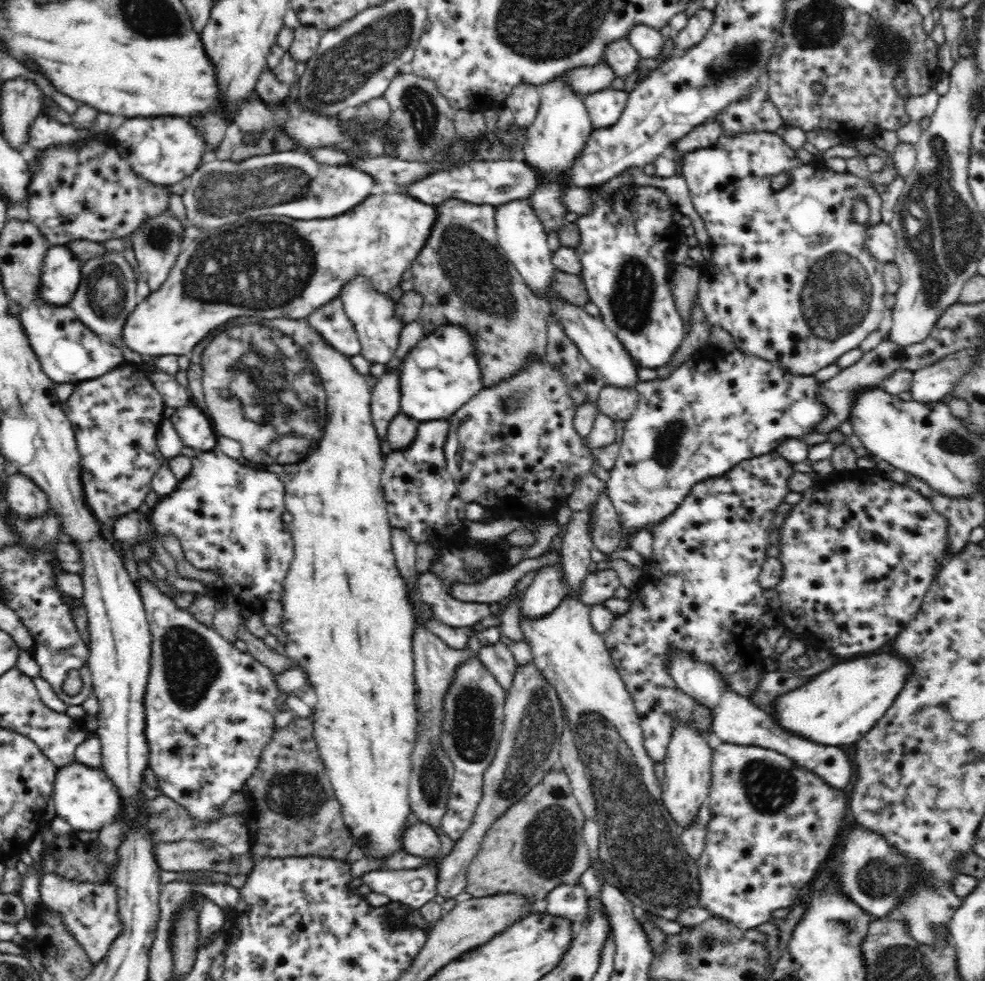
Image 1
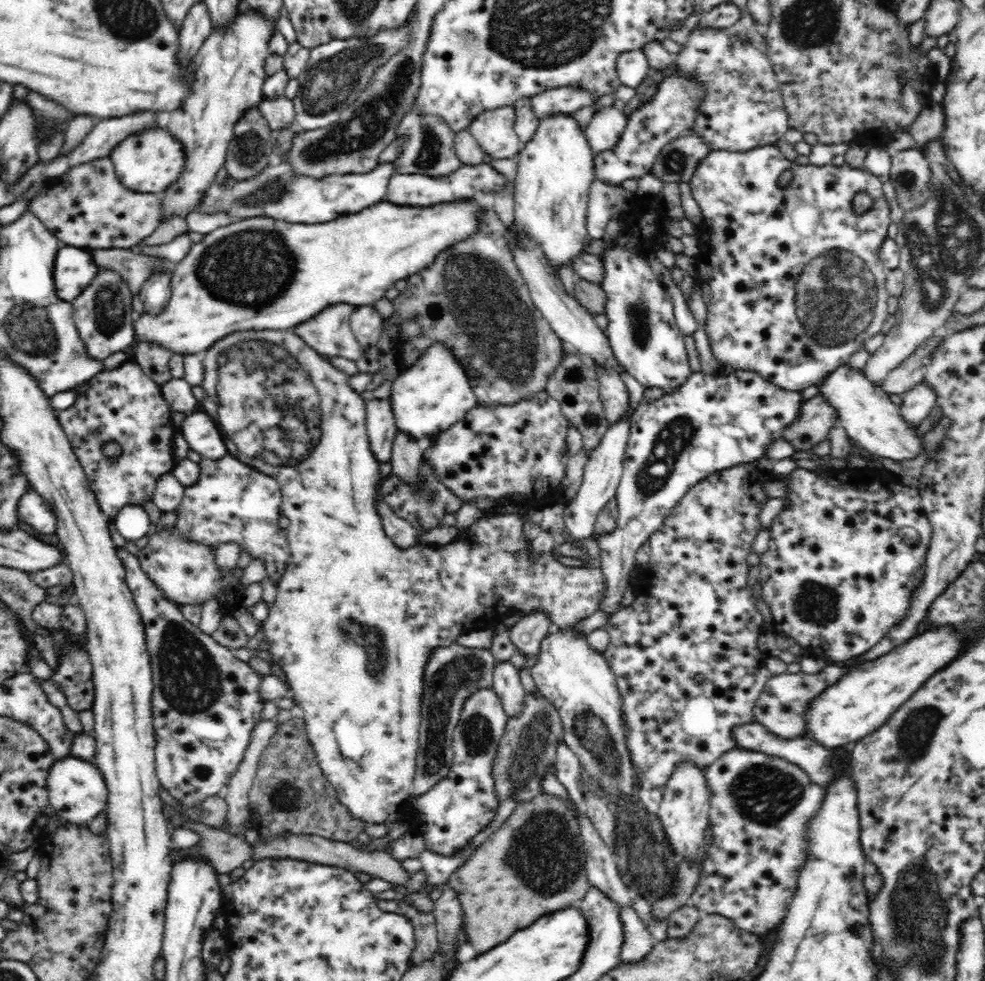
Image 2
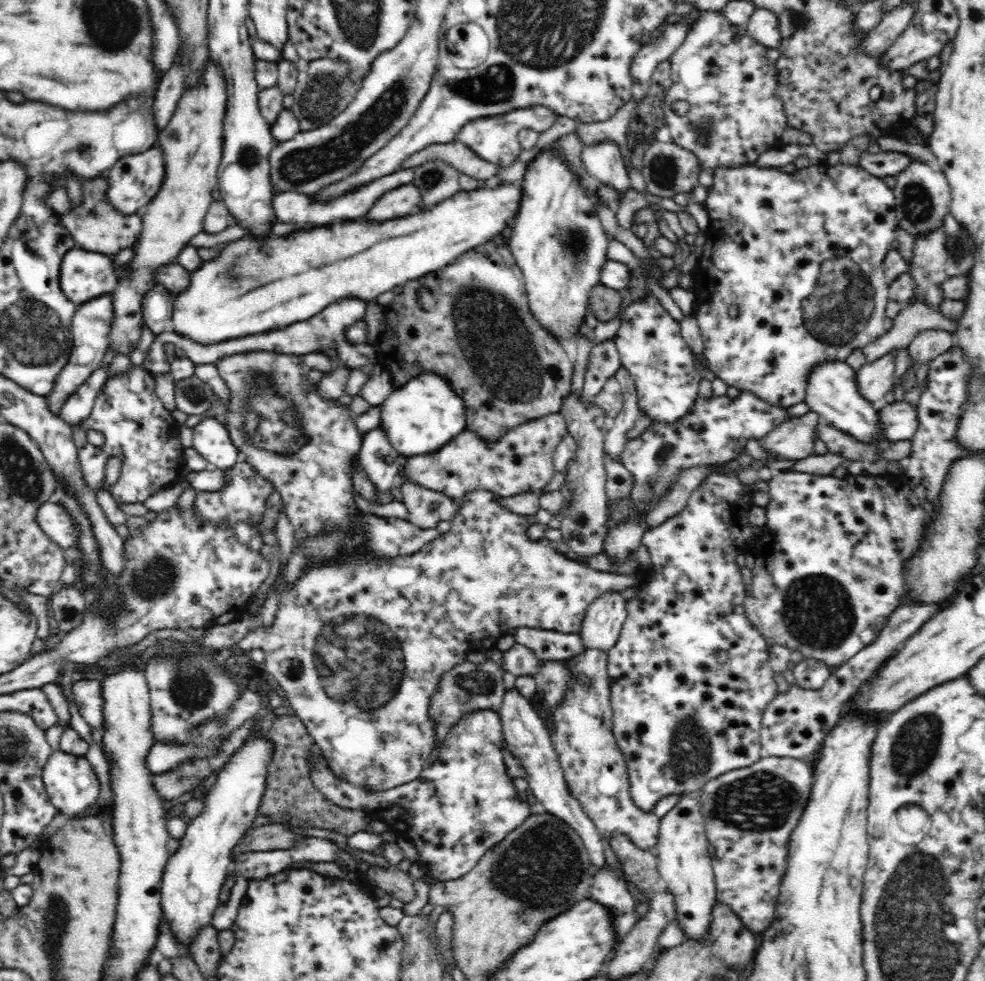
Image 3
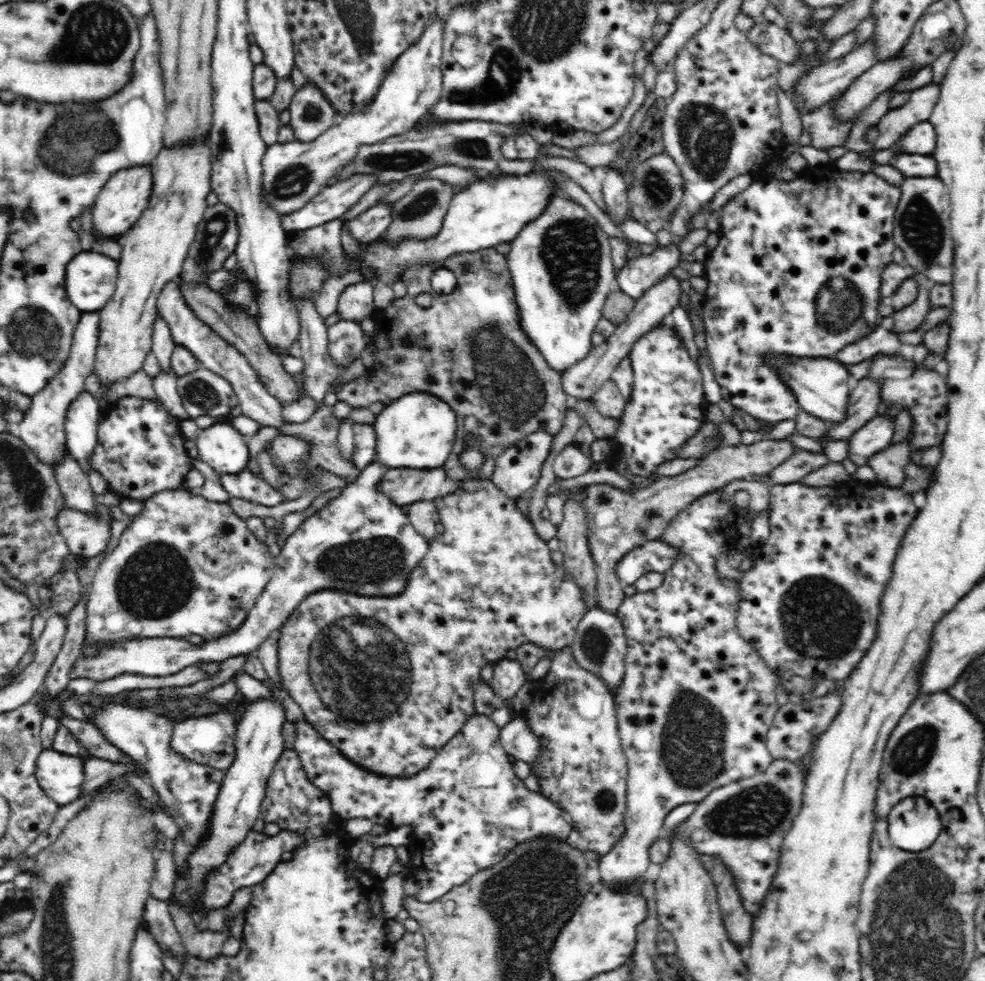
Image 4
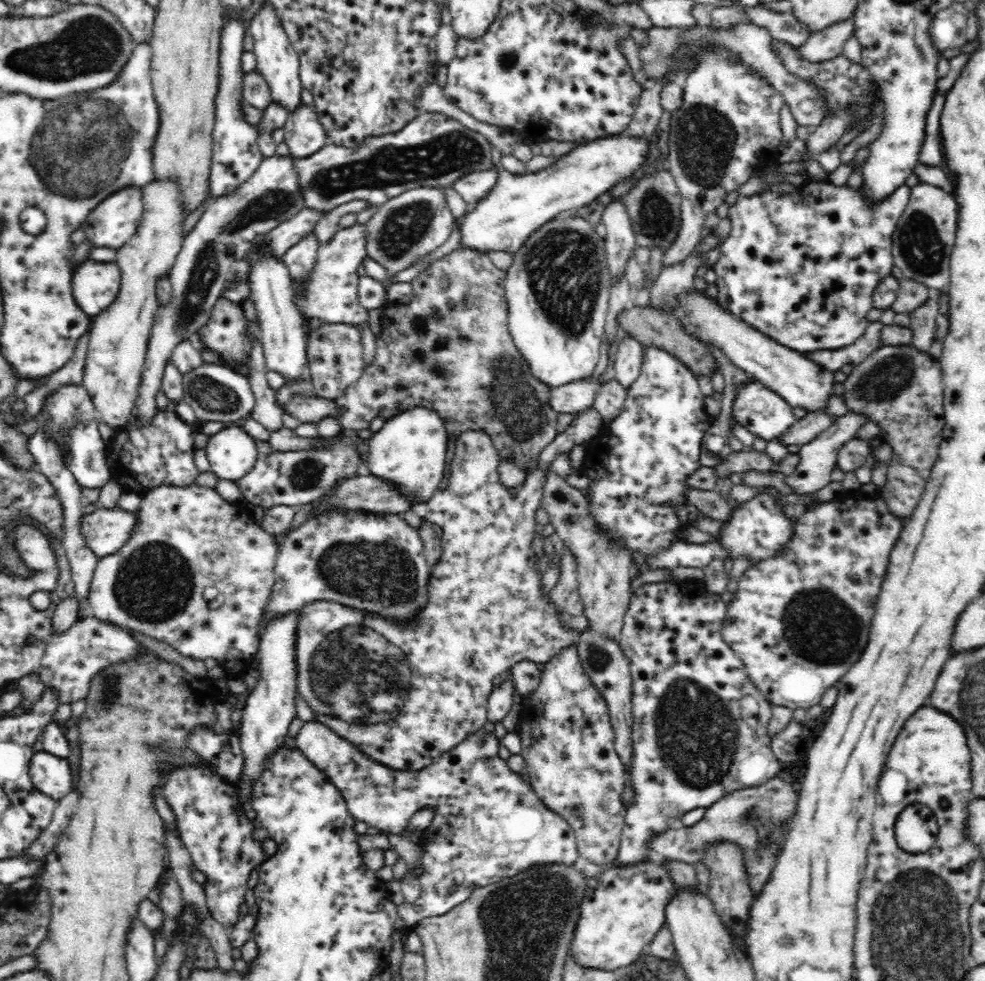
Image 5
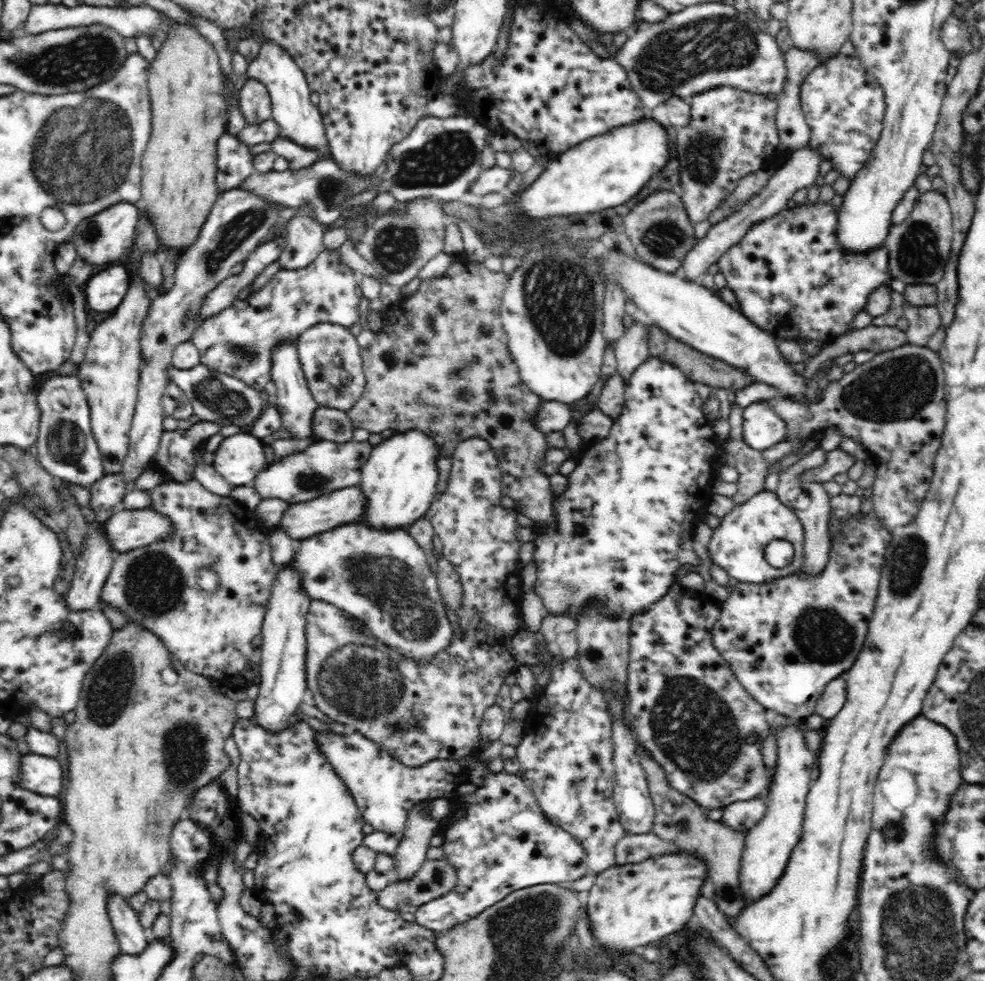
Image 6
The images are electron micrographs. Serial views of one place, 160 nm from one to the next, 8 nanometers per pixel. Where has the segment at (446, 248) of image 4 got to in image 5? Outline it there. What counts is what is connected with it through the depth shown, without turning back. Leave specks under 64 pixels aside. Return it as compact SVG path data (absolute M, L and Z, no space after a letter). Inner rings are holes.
M611 135L576 145L544 170L520 175L502 167L502 153L491 144L492 163L497 169L498 180L488 196L468 206L466 214L456 219L462 233L462 248L484 252L502 250L508 254L518 252L532 232L551 222L561 212L584 208L614 188L616 182L632 177L647 162L650 142L646 137Z

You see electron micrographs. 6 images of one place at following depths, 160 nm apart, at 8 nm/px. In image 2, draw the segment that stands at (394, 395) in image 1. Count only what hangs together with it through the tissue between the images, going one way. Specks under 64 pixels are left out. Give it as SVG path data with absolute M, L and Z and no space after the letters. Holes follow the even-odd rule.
M373 398L365 405L367 435L372 452L380 464L391 462L392 442L397 428L389 398Z

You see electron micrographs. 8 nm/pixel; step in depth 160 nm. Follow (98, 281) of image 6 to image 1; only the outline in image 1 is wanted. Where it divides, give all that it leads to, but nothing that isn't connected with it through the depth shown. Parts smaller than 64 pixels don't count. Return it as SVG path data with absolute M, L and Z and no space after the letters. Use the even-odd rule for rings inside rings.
M66 245L46 250L40 268L40 297L50 305L66 306L78 290L81 262Z

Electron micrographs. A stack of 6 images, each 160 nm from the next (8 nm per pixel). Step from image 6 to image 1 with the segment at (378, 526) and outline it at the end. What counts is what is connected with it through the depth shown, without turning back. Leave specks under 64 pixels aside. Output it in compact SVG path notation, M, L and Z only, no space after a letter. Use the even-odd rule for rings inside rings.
M440 324L405 355L400 364L400 410L418 422L446 420L483 389L474 339L459 324Z

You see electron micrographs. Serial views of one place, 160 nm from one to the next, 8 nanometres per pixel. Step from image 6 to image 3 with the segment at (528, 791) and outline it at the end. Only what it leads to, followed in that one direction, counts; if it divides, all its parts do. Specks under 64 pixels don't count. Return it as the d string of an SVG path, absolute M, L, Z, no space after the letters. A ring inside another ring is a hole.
M480 710L466 714L464 718L460 719L449 730L449 733L446 735L444 742L442 742L441 747L439 748L438 758L431 765L426 765L421 771L420 776L415 781L400 785L399 787L389 788L388 790L368 791L368 789L358 787L346 781L346 779L336 777L336 775L334 775L330 769L328 769L328 765L326 765L326 761L324 761L324 757L322 757L320 754L317 746L312 748L312 755L307 756L307 758L311 760L310 777L312 782L315 784L315 787L319 788L319 791L323 793L324 798L329 800L332 804L335 804L340 808L347 808L348 810L364 810L370 821L380 820L380 822L384 822L384 824L387 825L387 830L389 832L395 832L396 834L403 836L406 841L412 843L413 846L416 847L416 851L418 851L416 863L424 868L424 870L427 870L427 872L429 872L429 874L436 879L436 882L460 878L467 872L470 872L470 870L476 866L476 863L488 850L495 848L495 844L498 844L500 840L504 840L504 836L508 836L508 832L516 830L516 828L518 828L518 826L520 826L520 824L522 824L522 822L524 822L524 820L526 820L530 814L540 810L536 808L530 809L527 793L522 793L521 795L518 793L518 790L516 790L516 787L514 787L514 779L512 779L512 777L508 775L508 771L506 771L506 765L504 764L504 753L502 753L502 727L500 716L496 711Z

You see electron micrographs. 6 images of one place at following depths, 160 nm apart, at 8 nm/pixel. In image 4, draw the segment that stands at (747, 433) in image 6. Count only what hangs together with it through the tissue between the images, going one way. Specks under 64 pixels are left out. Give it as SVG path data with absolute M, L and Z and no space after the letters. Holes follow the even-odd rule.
M831 165L816 167L815 177L798 174L791 181L780 177L768 177L761 181L752 182L744 191L737 194L729 203L720 208L721 227L717 231L720 242L709 253L704 263L704 278L708 282L705 295L702 296L702 320L705 332L707 354L711 360L711 368L716 382L720 384L724 400L728 400L735 408L750 414L756 420L763 420L776 425L782 420L792 420L801 411L800 405L787 384L776 369L772 369L765 360L772 355L788 355L788 357L827 357L833 356L848 344L866 336L875 326L881 324L883 317L878 315L878 306L882 302L879 295L881 276L884 268L892 263L895 244L893 240L893 224L895 210L898 206L901 192L900 187L889 184L882 177L873 173L858 171L840 171Z

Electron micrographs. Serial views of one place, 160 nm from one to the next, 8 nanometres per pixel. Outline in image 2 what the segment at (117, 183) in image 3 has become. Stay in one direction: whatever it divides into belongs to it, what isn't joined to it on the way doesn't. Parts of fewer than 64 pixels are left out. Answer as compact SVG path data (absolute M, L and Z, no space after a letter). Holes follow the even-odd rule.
M155 127L142 133L128 136L113 148L111 160L120 182L132 192L162 193L184 172L184 147L168 130Z

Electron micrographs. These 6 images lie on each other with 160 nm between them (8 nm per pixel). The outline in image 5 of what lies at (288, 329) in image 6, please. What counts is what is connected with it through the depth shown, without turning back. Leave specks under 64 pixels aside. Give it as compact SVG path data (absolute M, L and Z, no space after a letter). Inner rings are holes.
M355 224L351 228L341 229L326 244L321 244L317 250L317 259L309 275L297 286L294 282L296 308L303 319L308 322L318 318L320 322L334 324L360 325L368 320L368 309L358 300L358 266L367 256L366 226ZM220 297L212 307L209 322L202 327L197 336L201 344L210 352L217 354L225 364L232 364L232 367L244 377L250 377L251 367L248 363L248 339L246 339L246 316L241 303L233 302L225 297Z

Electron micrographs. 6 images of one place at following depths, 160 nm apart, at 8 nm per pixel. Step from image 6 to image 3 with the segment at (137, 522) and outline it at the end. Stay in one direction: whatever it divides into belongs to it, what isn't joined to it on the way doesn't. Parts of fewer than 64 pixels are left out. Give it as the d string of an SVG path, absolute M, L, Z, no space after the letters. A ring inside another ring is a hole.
M58 503L40 504L36 512L36 521L52 542L63 549L76 548L78 544L78 527L72 515Z

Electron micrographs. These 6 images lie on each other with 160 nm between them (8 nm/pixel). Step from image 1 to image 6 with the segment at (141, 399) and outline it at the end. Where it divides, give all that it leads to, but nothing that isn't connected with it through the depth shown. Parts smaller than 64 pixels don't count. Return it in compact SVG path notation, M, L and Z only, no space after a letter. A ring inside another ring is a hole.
M199 421L188 430L163 431L151 468L162 471L168 481L181 483L192 479L197 450L220 428L220 423Z

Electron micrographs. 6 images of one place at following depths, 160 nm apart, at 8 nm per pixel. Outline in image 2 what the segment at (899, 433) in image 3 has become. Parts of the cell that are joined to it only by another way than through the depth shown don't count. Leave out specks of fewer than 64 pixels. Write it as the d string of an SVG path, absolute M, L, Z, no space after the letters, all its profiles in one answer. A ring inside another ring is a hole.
M920 382L912 390L903 392L902 404L899 406L900 414L911 426L919 426L930 414L931 408L936 404L936 393L931 386Z

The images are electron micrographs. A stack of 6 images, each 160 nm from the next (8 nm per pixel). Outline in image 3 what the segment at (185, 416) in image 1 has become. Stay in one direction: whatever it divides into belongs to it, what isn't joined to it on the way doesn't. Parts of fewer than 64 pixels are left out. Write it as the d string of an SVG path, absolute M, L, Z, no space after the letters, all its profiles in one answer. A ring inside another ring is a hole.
M205 415L188 432L192 434L193 447L216 468L226 471L238 462L238 449L222 420Z

